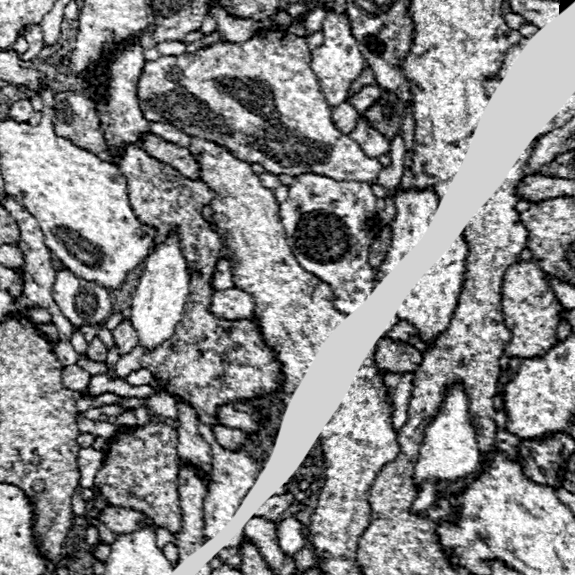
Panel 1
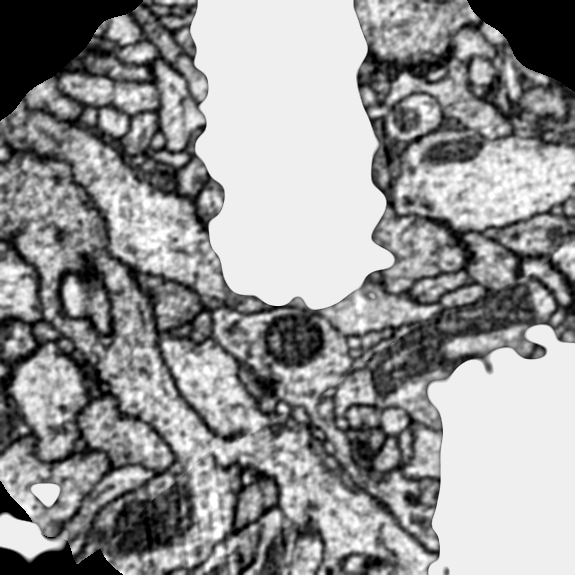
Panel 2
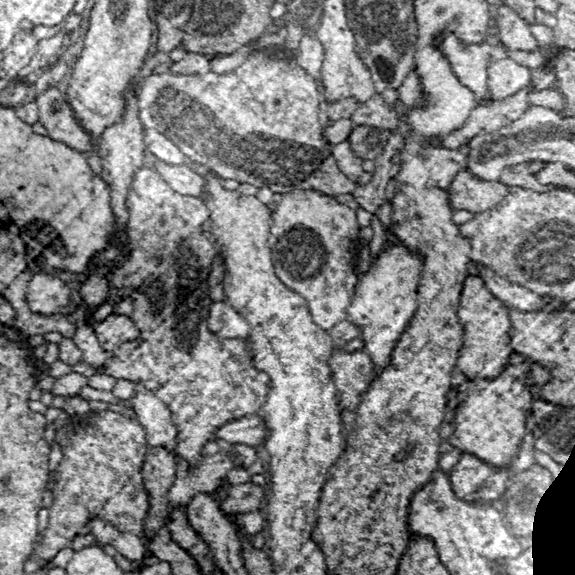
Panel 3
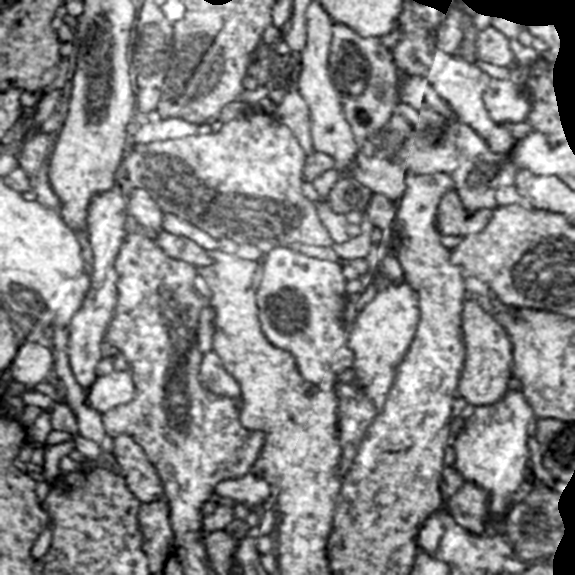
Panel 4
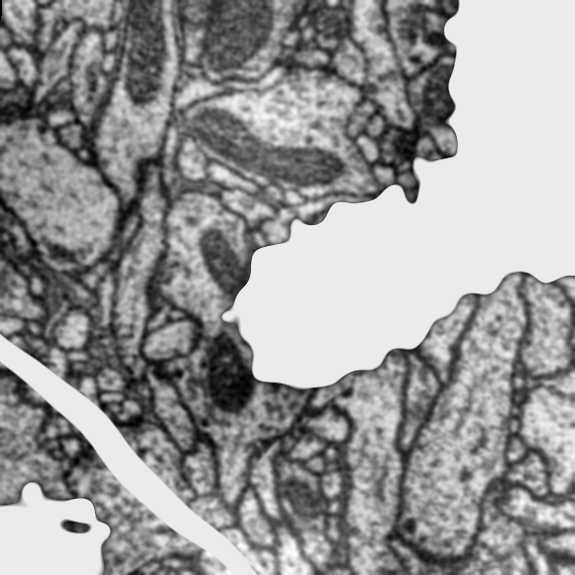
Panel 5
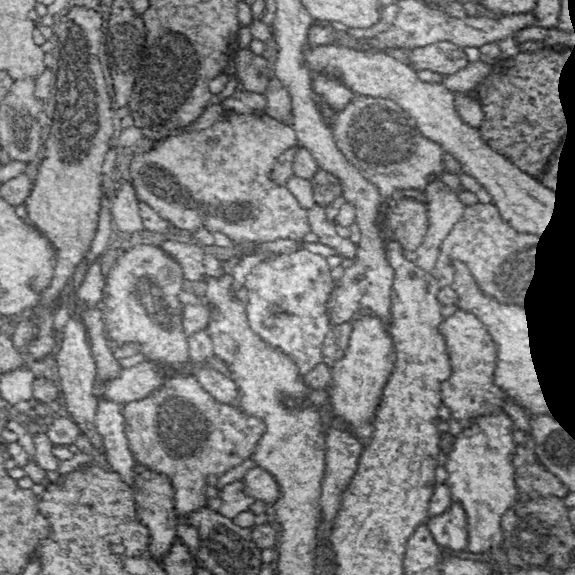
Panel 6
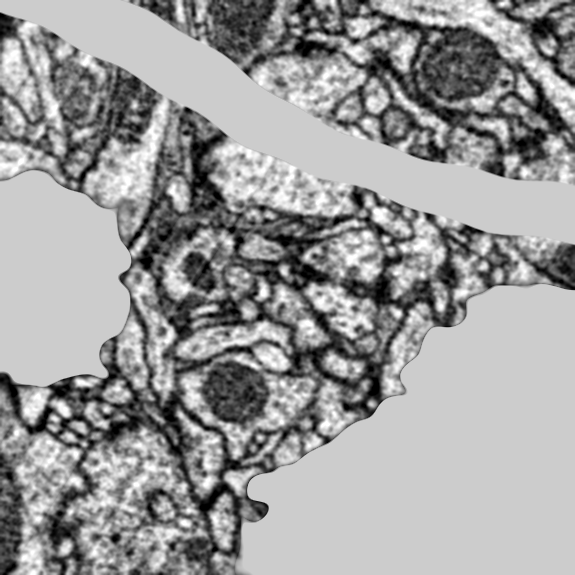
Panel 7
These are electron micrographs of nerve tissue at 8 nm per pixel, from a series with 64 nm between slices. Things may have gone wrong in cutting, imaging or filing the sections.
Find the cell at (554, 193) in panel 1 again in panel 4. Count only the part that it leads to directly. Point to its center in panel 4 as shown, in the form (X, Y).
(453, 220)

